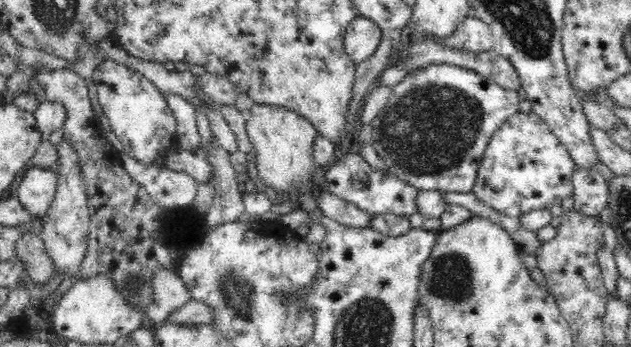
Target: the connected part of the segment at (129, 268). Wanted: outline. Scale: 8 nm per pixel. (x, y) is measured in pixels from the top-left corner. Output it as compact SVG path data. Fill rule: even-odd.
M38 68L33 77L43 88L43 98L48 102L61 102L66 111L63 140L69 142L81 162L86 193L91 212L88 232L88 250L80 265L79 280L96 274L111 276L128 305L140 313L147 313L154 298L152 278L156 268L175 270L172 252L158 238L162 211L156 206L144 186L131 178L124 169L120 153L112 147L102 133L100 121L94 114L86 82L70 68L50 70Z

